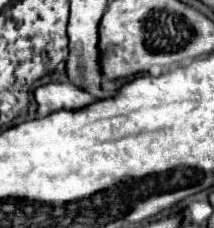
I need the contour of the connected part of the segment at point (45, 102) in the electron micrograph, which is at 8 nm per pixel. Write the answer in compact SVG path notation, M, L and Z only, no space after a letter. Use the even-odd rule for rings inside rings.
M54 83L40 85L34 91L34 99L38 103L38 109L36 109L38 117L46 117L48 113L60 111L60 109L78 111L92 103L92 97L82 89L76 89L72 85L54 85Z

